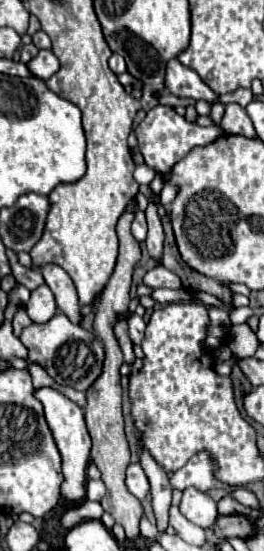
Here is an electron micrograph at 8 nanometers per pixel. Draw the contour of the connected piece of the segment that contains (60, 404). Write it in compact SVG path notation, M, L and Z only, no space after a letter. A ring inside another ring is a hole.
M41 388L35 390L35 396L41 400L43 408L45 408L45 418L47 424L53 432L53 440L59 448L61 454L61 470L63 470L63 484L61 484L61 498L57 502L57 506L53 508L53 514L63 514L69 506L75 506L79 502L85 500L85 480L87 480L87 464L89 464L89 450L91 450L91 438L87 434L87 426L83 422L83 410L71 402L67 396L63 396L61 392L53 390L53 388Z

